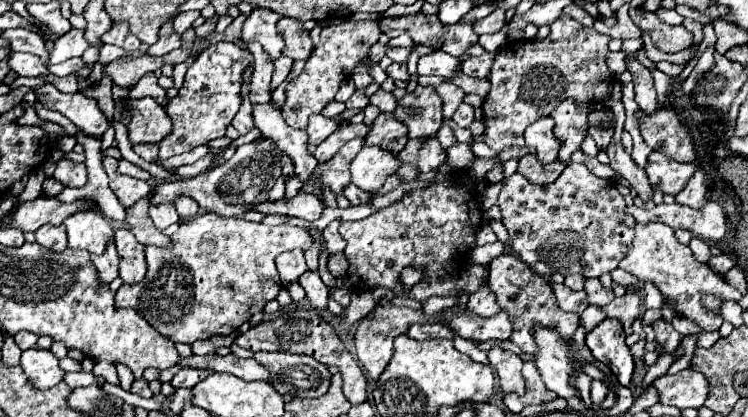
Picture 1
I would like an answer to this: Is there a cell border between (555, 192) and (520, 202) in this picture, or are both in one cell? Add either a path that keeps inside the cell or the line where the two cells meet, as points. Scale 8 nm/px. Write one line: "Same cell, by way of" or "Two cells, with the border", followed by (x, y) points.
Same cell, by way of (522, 199)

